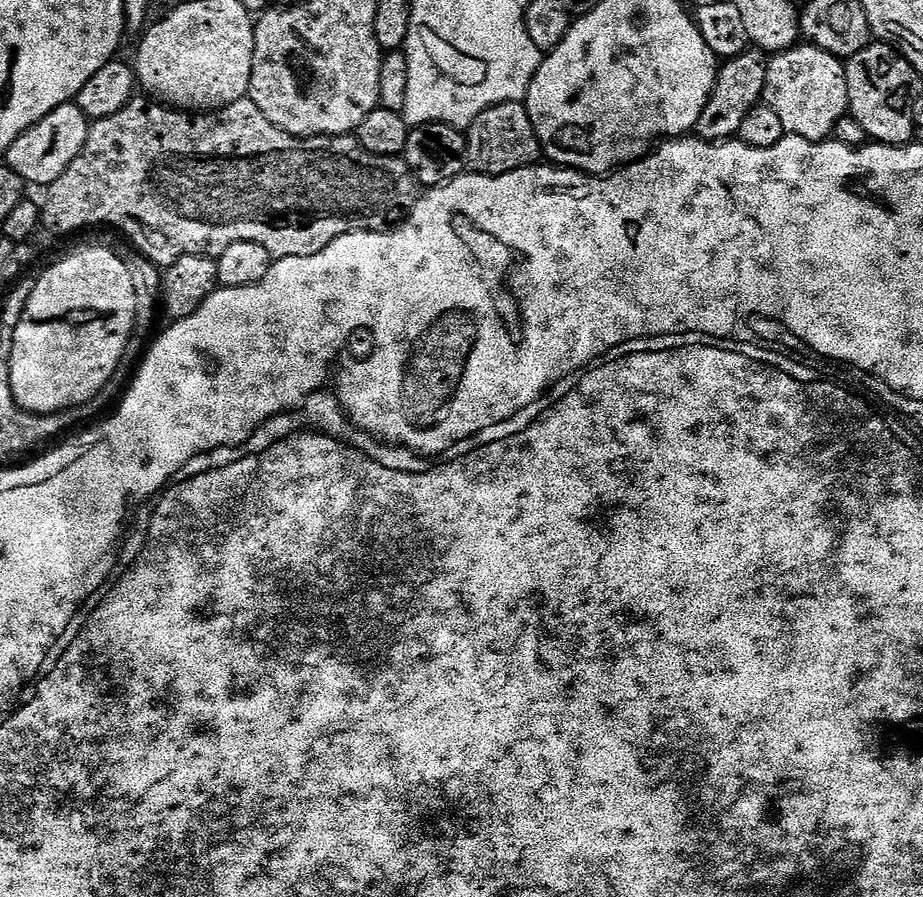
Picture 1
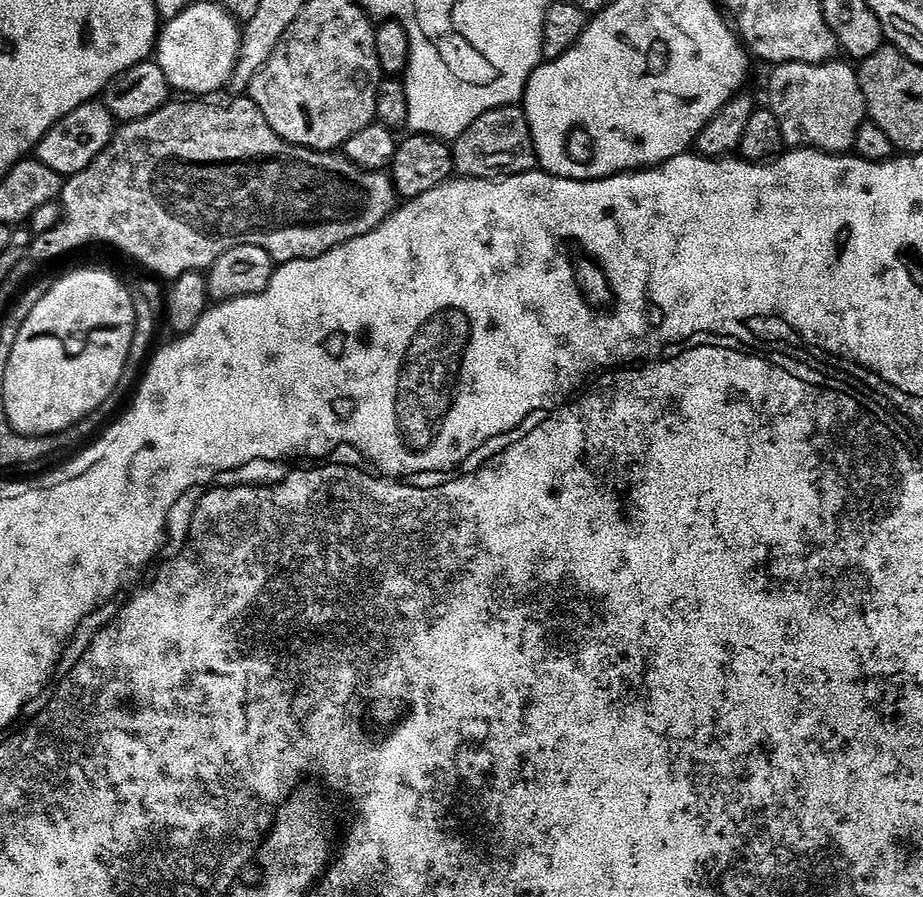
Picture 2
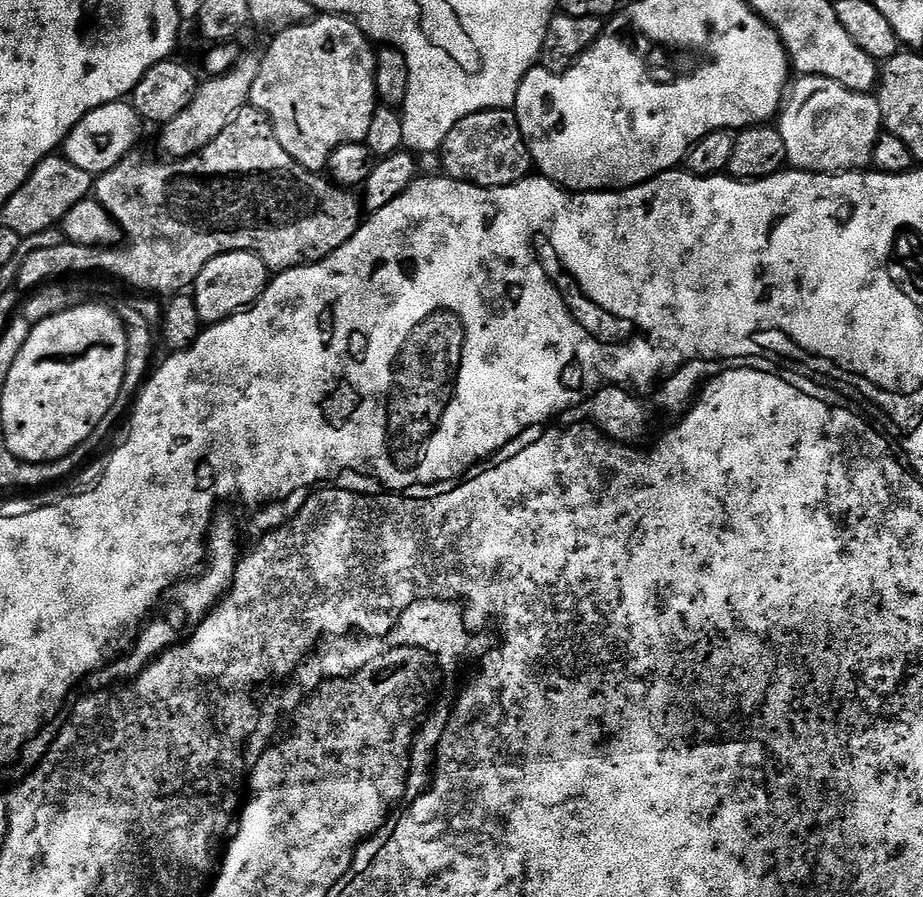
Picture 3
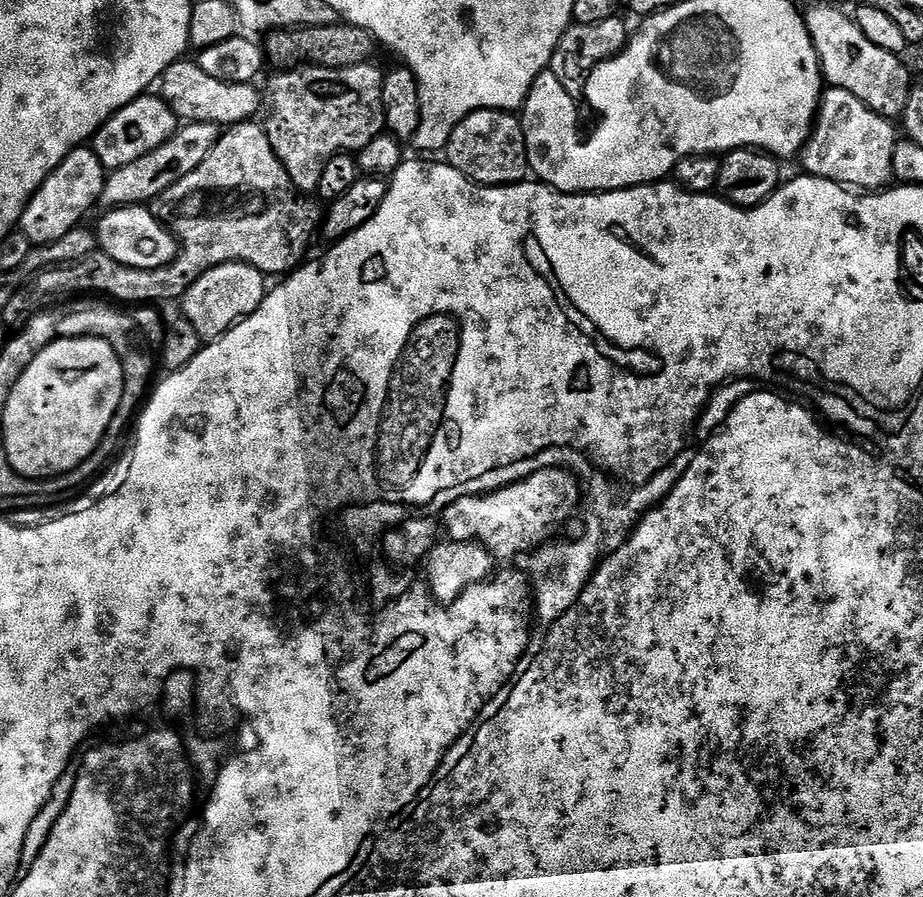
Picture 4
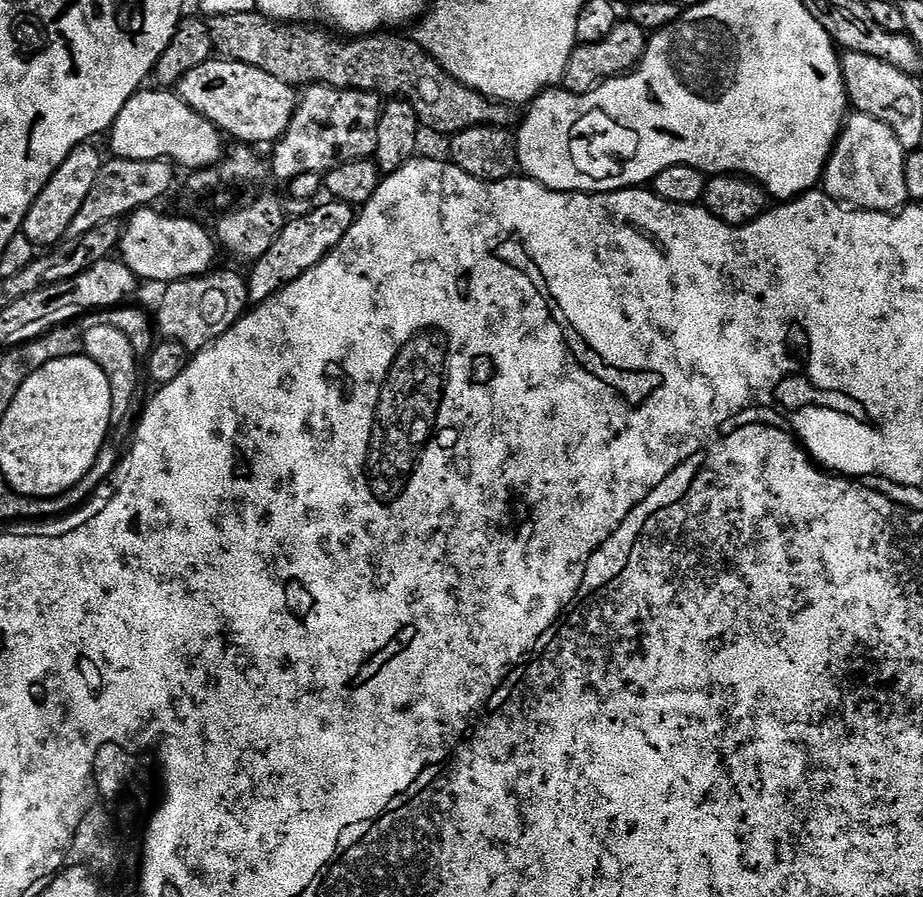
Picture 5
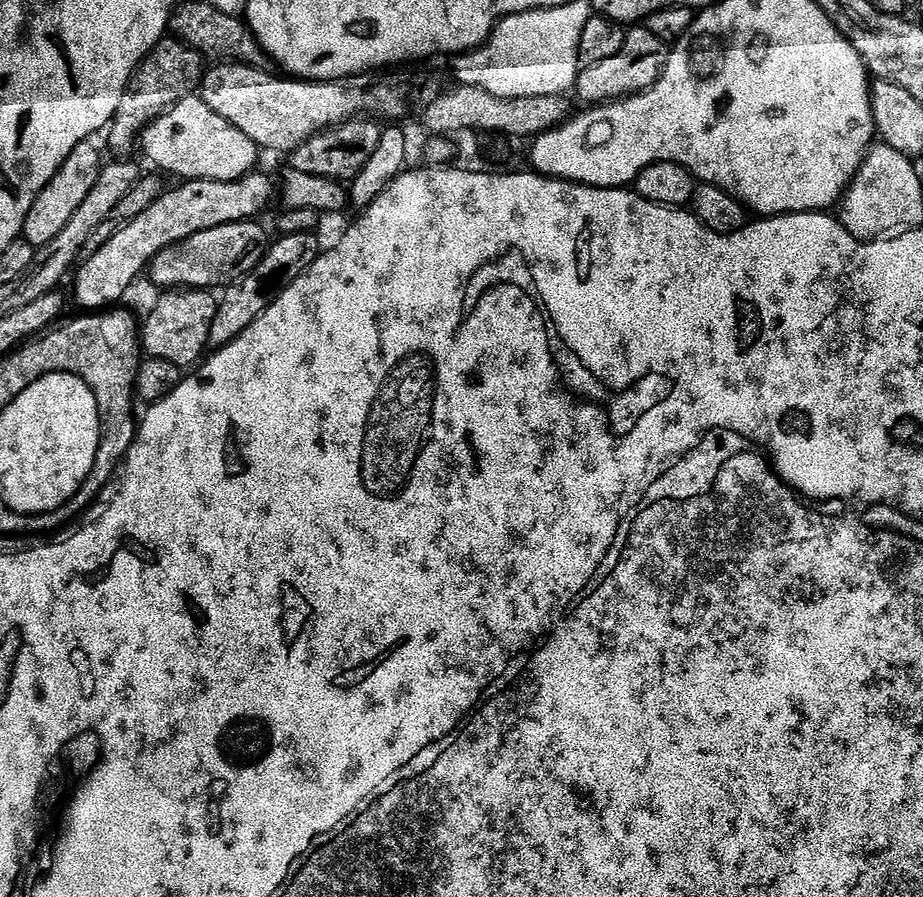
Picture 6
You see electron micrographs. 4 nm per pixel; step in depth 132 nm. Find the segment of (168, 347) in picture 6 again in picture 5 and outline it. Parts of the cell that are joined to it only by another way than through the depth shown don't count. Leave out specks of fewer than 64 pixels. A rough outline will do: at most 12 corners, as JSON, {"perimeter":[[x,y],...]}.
{"perimeter":[[220,271],[163,289],[154,324],[189,354],[249,307],[248,282]]}

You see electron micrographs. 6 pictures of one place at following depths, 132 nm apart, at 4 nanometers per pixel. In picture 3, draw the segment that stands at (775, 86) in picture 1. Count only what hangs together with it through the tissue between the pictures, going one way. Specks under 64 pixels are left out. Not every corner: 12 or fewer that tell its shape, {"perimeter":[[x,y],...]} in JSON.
{"perimeter":[[800,76],[778,113],[802,172],[858,172],[882,134],[879,99]]}

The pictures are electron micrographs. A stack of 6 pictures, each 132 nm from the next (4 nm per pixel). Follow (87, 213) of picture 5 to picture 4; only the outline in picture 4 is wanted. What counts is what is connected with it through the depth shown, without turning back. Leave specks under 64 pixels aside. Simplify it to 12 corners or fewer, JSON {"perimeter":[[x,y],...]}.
{"perimeter":[[177,127],[162,146],[104,177],[105,209],[147,205],[198,170],[222,135]]}

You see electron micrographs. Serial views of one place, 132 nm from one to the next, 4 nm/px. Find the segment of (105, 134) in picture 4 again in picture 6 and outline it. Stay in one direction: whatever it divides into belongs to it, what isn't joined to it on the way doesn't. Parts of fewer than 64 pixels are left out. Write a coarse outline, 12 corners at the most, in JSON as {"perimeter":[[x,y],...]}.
{"perimeter":[[196,94],[149,124],[145,154],[181,181],[237,180],[255,142]]}

